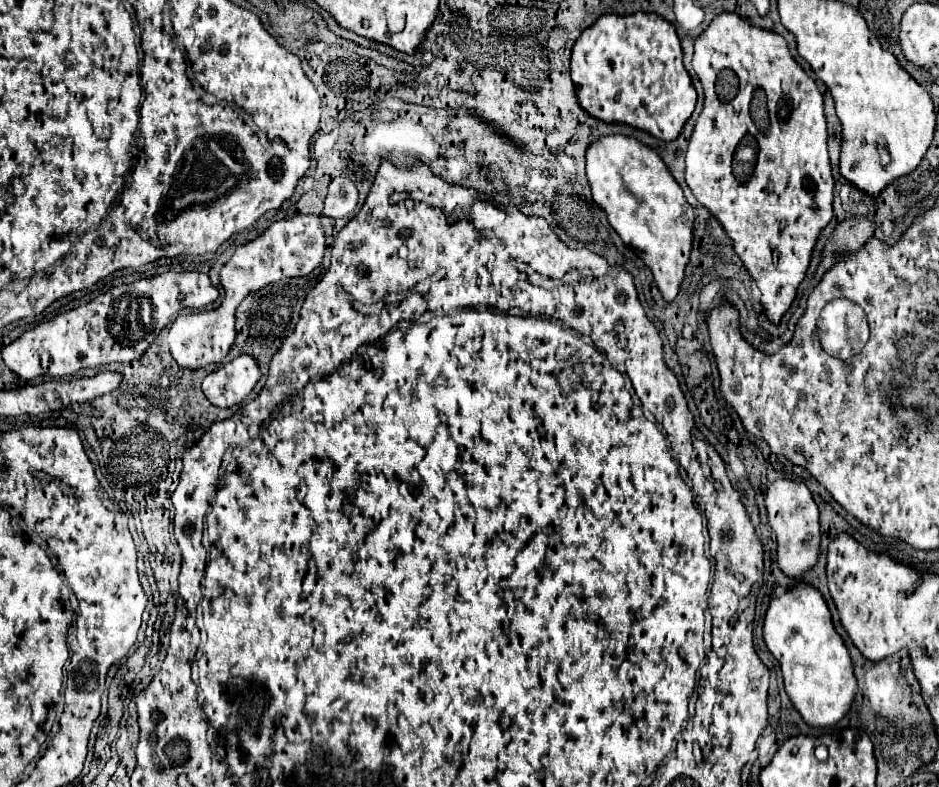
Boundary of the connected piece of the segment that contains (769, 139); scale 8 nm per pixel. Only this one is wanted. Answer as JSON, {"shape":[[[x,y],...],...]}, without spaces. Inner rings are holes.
{"shape":[[[720,13],[714,17],[714,21],[708,25],[708,29],[696,39],[694,43],[694,71],[696,75],[700,77],[700,83],[704,87],[704,95],[706,95],[706,101],[704,101],[704,109],[698,117],[698,123],[694,127],[694,133],[690,137],[690,143],[688,143],[688,151],[686,151],[686,183],[688,187],[692,189],[694,197],[698,203],[702,203],[714,217],[716,221],[722,225],[722,229],[726,231],[728,239],[732,241],[732,249],[734,253],[740,257],[740,261],[744,263],[744,267],[748,269],[750,277],[754,279],[754,283],[760,287],[762,291],[762,297],[760,297],[760,303],[764,307],[764,313],[768,317],[770,323],[778,325],[782,315],[790,309],[794,297],[796,297],[796,289],[800,285],[800,281],[804,279],[806,275],[806,269],[810,265],[810,257],[812,257],[812,251],[816,247],[816,241],[820,237],[820,231],[830,223],[834,211],[832,211],[832,193],[834,193],[834,179],[832,179],[832,171],[830,171],[830,159],[828,159],[828,147],[826,147],[826,139],[828,139],[828,133],[826,133],[826,119],[824,119],[824,111],[822,111],[822,95],[816,87],[816,83],[804,73],[804,69],[792,59],[790,51],[788,51],[788,45],[784,41],[784,37],[780,37],[778,33],[770,33],[770,31],[764,31],[764,29],[758,29],[754,25],[750,25],[748,21],[744,21],[742,17],[738,17],[736,13]],[[756,89],[762,89],[766,93],[766,99],[768,99],[768,113],[770,113],[770,135],[762,135],[752,117],[750,117],[750,101],[754,97],[754,91]]]}

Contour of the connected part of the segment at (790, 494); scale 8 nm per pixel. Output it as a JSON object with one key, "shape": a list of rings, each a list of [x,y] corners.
{"shape":[[[778,479],[770,483],[766,489],[766,513],[768,523],[776,533],[778,543],[778,567],[790,577],[800,579],[818,559],[820,553],[820,523],[818,523],[818,507],[812,499],[810,489],[806,483],[790,481],[790,479]]]}

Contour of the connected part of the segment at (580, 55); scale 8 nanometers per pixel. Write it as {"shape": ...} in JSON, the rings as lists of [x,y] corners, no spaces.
{"shape":[[[636,13],[628,17],[602,15],[594,25],[586,27],[576,39],[570,57],[570,73],[580,107],[594,119],[604,123],[624,123],[646,131],[662,141],[674,141],[696,105],[696,89],[682,65],[682,47],[672,23],[654,13]]]}

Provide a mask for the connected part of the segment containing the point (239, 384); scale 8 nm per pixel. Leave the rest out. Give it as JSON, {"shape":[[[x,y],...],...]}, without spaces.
{"shape":[[[240,355],[208,373],[202,381],[202,391],[212,405],[232,407],[250,395],[258,377],[256,361],[250,355]]]}

